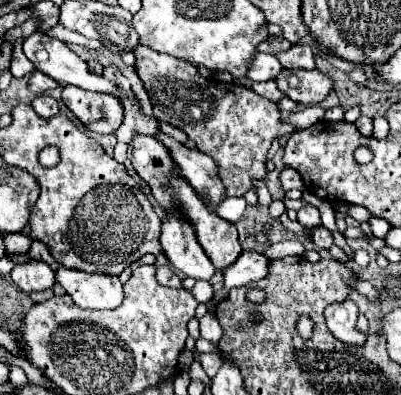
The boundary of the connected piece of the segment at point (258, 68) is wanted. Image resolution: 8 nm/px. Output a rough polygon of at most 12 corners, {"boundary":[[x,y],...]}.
{"boundary":[[256,53],[248,67],[250,81],[268,81],[282,71],[270,53]]}

